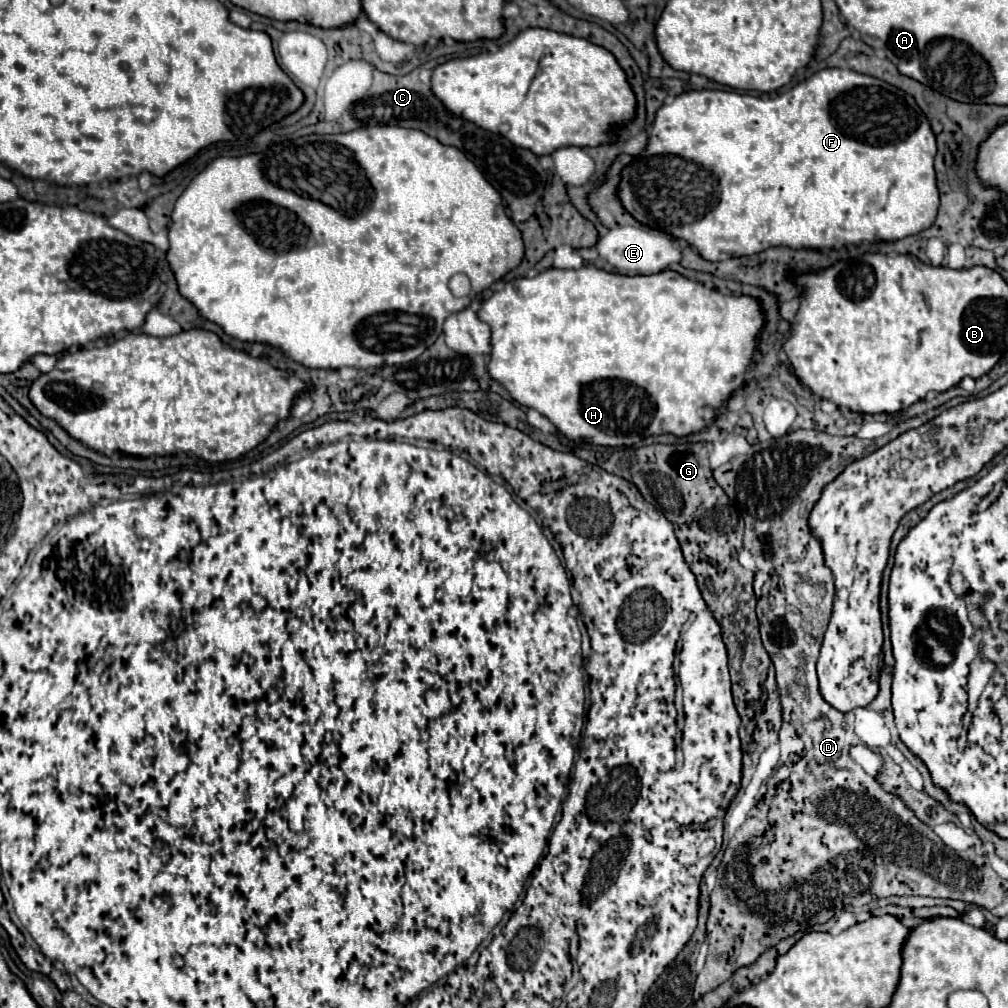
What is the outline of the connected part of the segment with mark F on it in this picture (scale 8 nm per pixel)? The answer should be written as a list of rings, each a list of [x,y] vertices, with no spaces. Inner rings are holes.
[[[825,68],[815,72],[811,78],[797,82],[787,92],[779,92],[771,98],[739,94],[731,90],[691,90],[679,94],[671,104],[663,104],[657,110],[645,150],[635,156],[633,162],[621,172],[617,198],[637,222],[649,228],[659,226],[663,228],[661,232],[685,240],[709,262],[719,262],[731,256],[751,256],[769,246],[839,248],[855,246],[863,240],[873,242],[877,236],[881,240],[901,240],[905,236],[923,232],[929,228],[929,224],[933,224],[933,216],[937,216],[937,182],[933,172],[935,152],[937,146],[929,128],[929,120],[925,120],[923,112],[917,108],[917,102],[909,94],[873,76],[865,76],[847,68]]]

